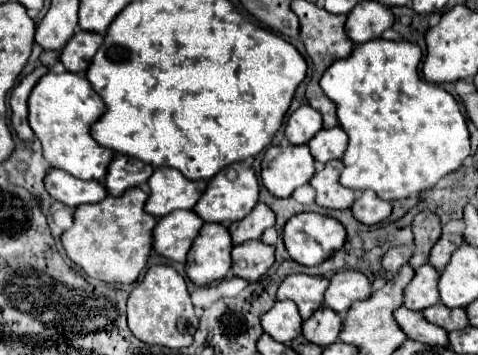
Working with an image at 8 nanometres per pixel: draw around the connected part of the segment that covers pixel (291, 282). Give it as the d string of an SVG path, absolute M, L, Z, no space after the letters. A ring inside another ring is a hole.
M288 275L278 289L278 299L292 299L298 305L302 319L310 319L314 311L326 307L324 293L328 283L326 277Z

